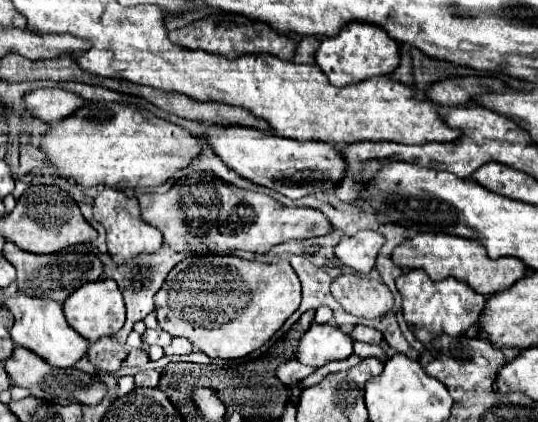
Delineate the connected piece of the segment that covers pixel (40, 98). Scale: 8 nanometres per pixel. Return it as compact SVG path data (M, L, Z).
M38 89L24 97L24 105L34 117L52 125L84 107L84 99L66 89Z

